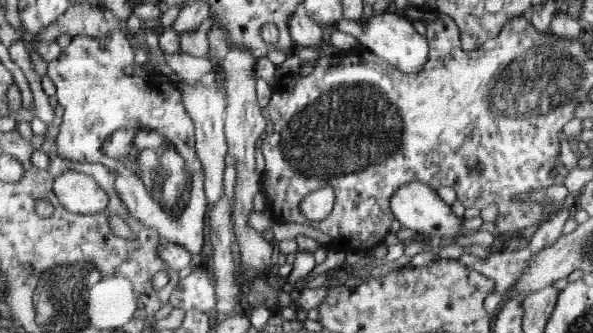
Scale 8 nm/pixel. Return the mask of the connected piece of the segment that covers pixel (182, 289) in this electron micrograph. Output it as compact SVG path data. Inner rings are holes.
M193 270L185 278L179 279L168 302L173 308L182 308L184 311L197 309L212 314L217 302L213 276L206 270Z

